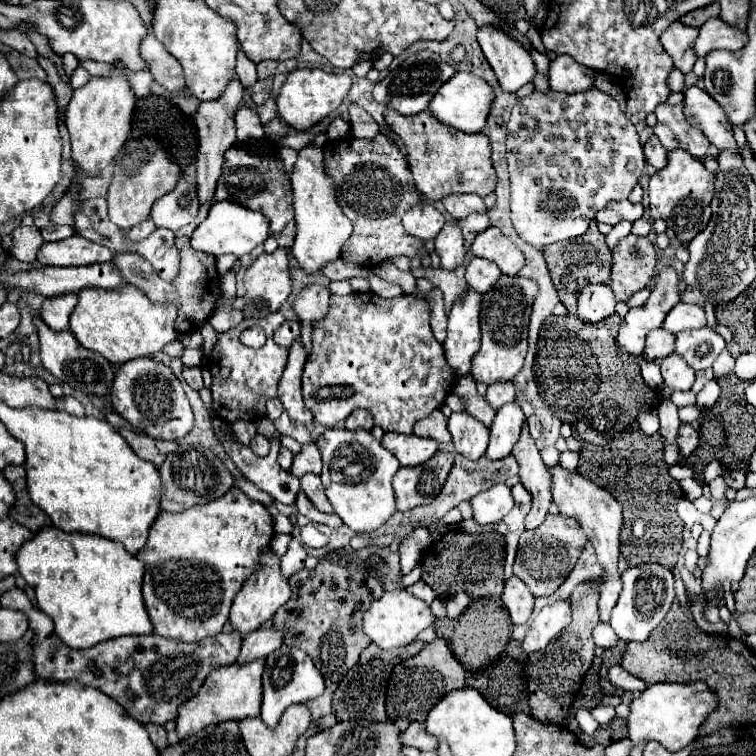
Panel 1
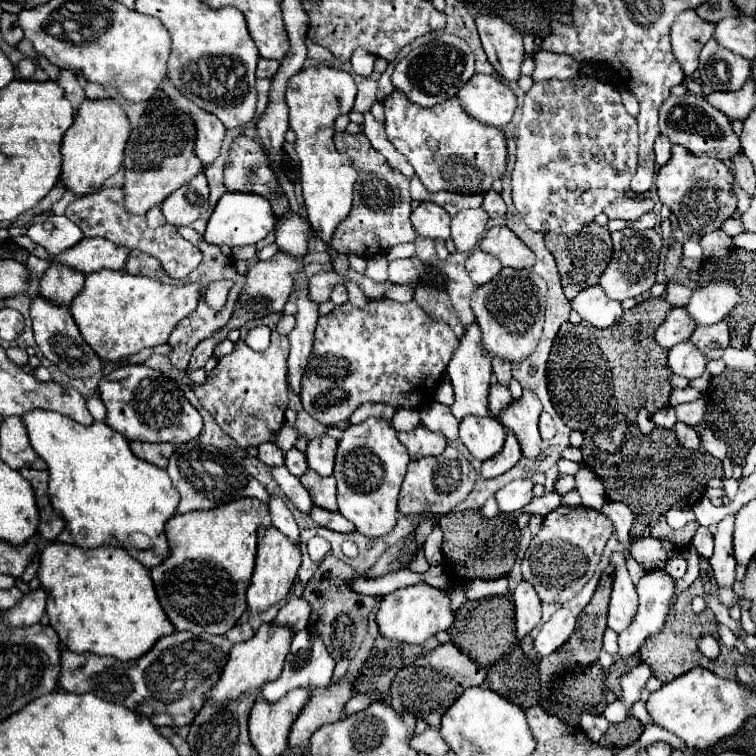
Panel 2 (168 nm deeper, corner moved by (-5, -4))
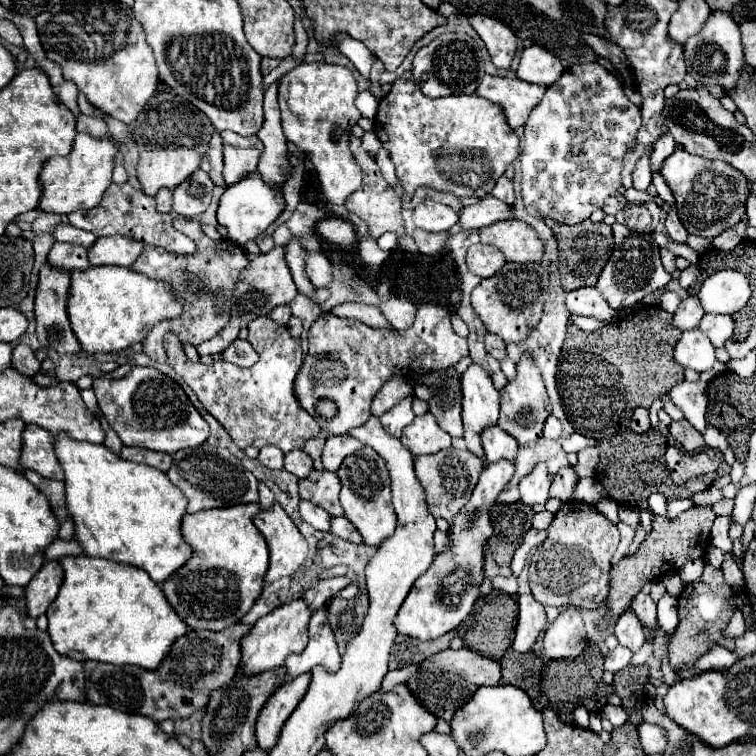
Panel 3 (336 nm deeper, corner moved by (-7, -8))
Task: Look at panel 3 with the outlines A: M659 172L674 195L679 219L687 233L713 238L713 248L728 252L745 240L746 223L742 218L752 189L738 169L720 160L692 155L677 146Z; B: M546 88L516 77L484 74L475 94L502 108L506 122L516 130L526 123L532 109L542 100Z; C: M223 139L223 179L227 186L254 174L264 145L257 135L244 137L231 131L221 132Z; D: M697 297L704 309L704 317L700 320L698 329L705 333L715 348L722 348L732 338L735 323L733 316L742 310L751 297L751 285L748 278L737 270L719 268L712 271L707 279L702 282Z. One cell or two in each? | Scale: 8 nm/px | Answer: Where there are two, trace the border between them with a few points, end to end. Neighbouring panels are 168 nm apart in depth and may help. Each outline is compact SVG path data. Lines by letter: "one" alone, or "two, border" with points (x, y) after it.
A: two, border (742, 221), (739, 220), (733, 225), (728, 226), (713, 238)
B: one
C: one
D: two, border (705, 314), (720, 313), (732, 316)

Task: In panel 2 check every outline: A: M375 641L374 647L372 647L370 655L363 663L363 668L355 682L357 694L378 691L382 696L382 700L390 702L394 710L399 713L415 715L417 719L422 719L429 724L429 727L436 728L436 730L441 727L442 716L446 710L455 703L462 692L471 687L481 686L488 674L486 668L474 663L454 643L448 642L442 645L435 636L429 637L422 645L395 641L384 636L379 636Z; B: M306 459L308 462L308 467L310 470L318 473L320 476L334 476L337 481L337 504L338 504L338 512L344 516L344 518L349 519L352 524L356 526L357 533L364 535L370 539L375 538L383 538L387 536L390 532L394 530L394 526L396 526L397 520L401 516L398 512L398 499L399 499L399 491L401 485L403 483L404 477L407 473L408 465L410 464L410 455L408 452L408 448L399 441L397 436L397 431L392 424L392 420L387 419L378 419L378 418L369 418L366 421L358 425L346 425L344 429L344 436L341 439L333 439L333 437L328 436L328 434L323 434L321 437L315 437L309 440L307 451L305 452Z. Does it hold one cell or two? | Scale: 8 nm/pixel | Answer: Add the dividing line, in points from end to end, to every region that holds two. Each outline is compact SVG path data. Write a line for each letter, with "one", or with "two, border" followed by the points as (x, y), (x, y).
A: two, border (440, 644), (415, 658), (395, 675), (391, 682), (388, 700)
B: two, border (339, 440), (334, 457), (333, 475)

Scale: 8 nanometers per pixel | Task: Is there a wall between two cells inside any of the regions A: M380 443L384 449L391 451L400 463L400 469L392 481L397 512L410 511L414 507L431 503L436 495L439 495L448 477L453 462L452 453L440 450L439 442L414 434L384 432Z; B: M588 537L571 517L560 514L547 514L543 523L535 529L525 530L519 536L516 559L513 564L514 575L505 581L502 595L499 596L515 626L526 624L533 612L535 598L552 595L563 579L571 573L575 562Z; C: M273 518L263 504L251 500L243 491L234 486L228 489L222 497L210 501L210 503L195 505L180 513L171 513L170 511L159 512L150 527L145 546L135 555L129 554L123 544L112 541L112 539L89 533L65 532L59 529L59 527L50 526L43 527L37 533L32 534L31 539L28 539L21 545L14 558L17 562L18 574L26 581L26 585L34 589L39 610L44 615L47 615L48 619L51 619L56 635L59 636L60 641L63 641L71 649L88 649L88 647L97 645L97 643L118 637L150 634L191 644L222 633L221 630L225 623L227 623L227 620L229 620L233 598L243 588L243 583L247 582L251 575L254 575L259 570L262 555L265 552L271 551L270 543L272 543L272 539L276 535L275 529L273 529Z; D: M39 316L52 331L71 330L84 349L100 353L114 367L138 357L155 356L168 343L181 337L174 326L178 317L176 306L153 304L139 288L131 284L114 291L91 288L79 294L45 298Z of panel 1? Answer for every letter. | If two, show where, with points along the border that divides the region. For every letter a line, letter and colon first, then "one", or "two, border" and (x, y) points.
A: two, border (439, 449), (425, 462), (412, 466), (400, 466)
B: two, border (514, 575), (525, 586), (535, 597)
C: two, border (135, 555), (143, 566), (141, 596), (151, 624), (152, 633)
D: two, border (77, 294), (76, 304), (69, 317), (70, 329)

